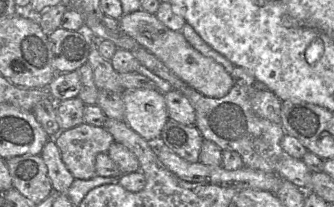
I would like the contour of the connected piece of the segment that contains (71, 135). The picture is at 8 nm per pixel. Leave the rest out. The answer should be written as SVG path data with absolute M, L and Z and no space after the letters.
M83 122L73 128L61 130L54 142L73 177L88 180L97 176L96 156L107 153L114 138L103 127Z

